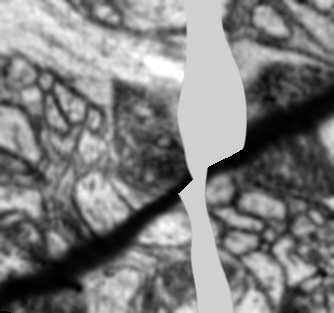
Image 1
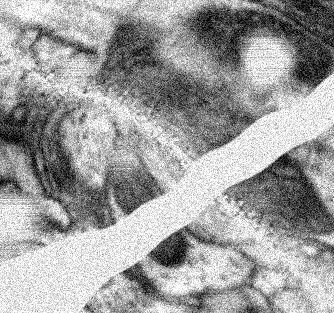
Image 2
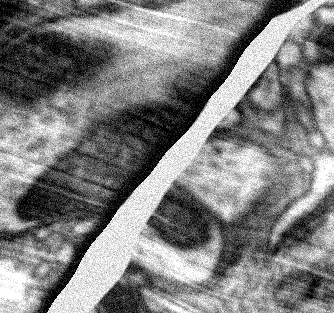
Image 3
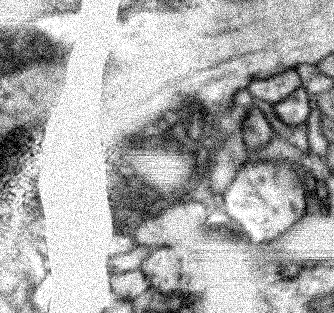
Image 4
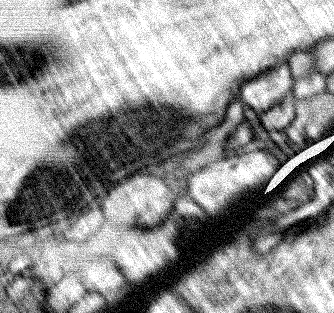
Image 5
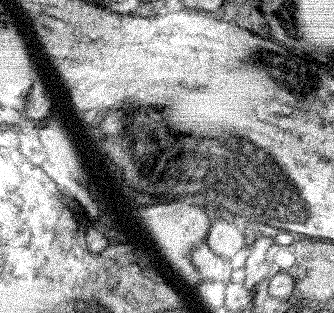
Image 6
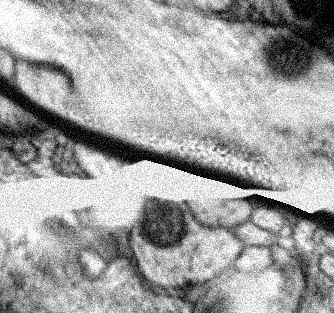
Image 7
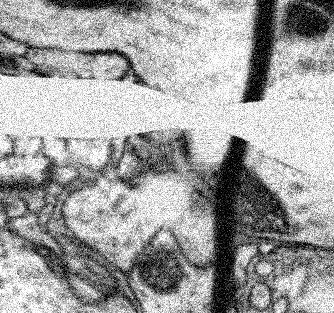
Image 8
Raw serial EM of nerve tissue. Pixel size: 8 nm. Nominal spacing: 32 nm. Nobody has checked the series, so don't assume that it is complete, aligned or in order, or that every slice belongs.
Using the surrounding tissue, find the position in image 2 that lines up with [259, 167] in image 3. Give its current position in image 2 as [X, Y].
[65, 147]

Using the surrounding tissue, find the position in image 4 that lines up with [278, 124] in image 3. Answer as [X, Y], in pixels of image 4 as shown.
[303, 136]

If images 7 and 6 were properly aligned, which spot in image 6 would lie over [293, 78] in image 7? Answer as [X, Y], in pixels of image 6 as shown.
[298, 91]

